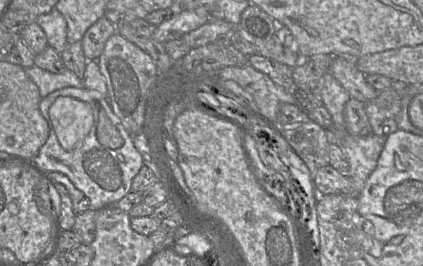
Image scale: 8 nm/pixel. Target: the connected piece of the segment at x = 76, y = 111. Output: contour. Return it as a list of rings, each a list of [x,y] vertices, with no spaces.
[[[70,96],[58,97],[51,105],[49,115],[57,139],[67,151],[80,146],[94,122],[90,103]]]

